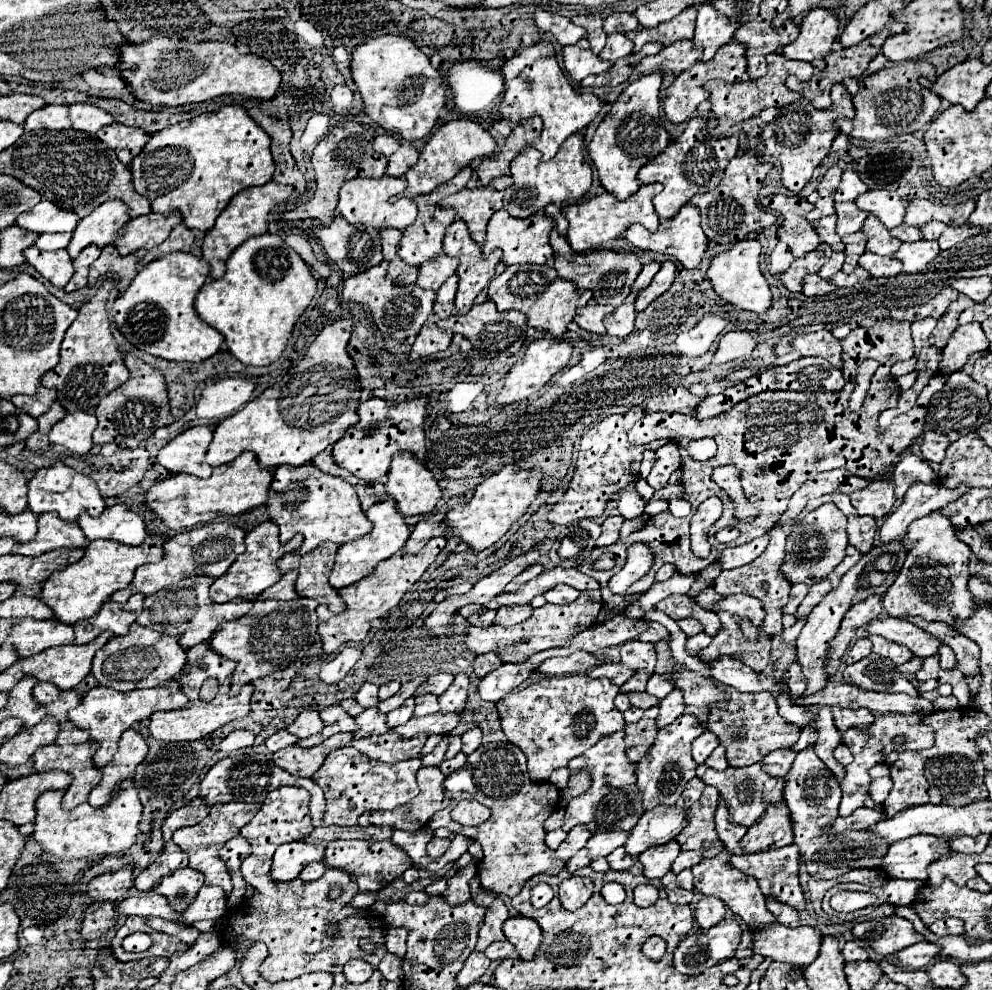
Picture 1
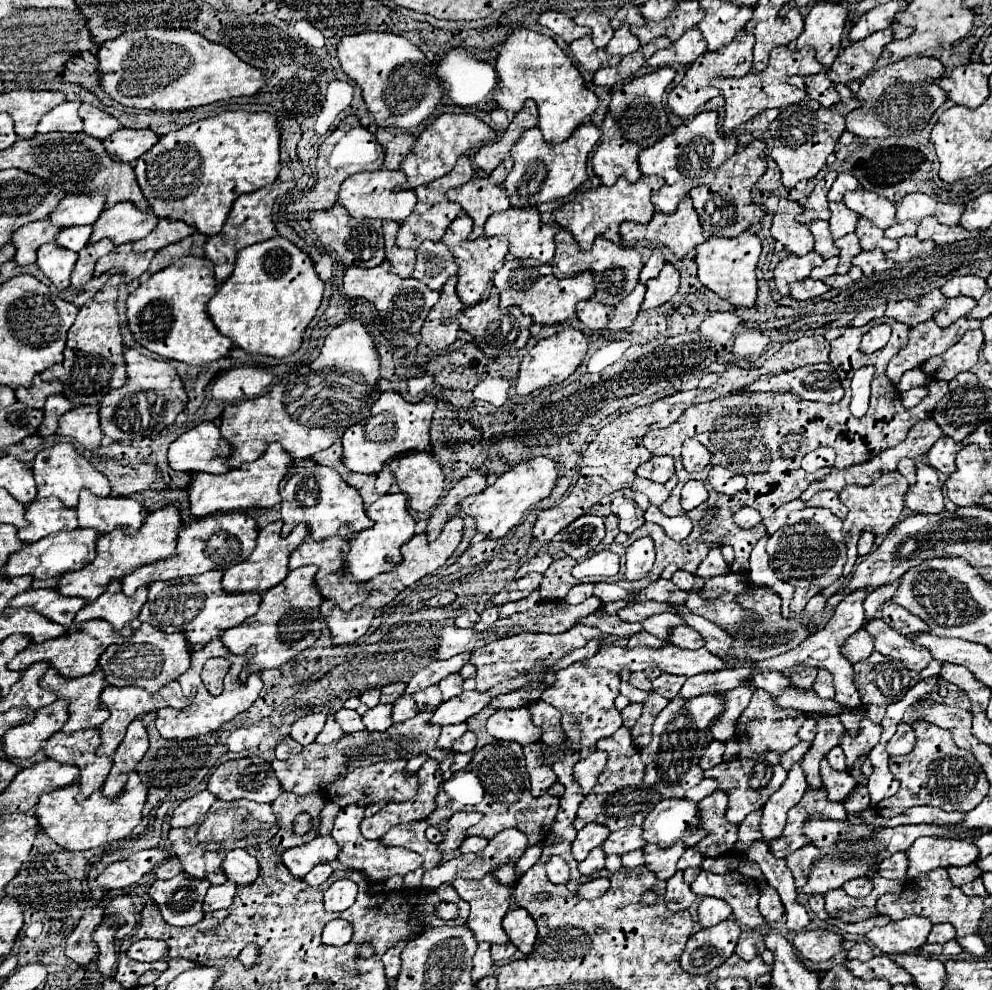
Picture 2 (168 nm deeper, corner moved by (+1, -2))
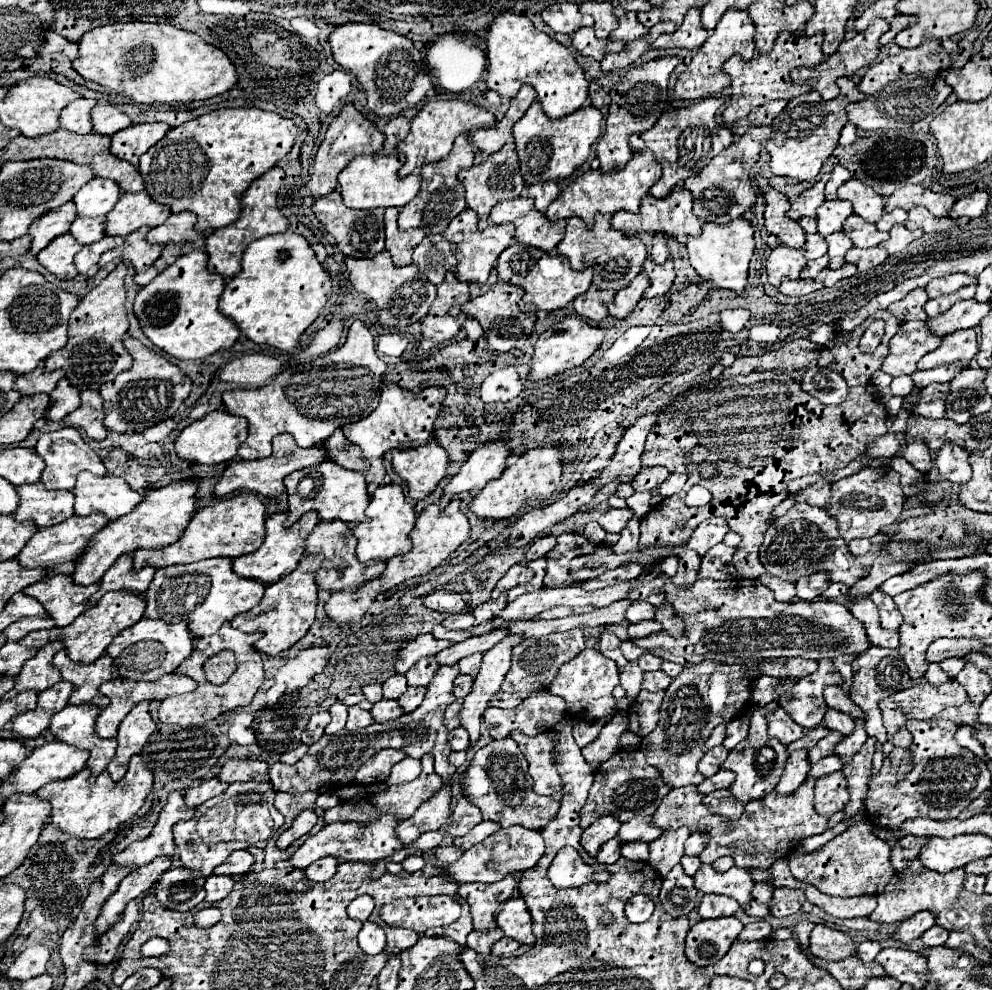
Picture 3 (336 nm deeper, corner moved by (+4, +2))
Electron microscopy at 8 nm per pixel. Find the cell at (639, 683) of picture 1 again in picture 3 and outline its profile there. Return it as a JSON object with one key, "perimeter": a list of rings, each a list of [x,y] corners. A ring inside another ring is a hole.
{"perimeter":[[[648,653],[648,655],[642,655],[642,657],[638,659],[638,665],[640,665],[642,671],[656,671],[656,669],[660,669],[662,659],[656,657],[656,655],[652,655],[652,653]]]}

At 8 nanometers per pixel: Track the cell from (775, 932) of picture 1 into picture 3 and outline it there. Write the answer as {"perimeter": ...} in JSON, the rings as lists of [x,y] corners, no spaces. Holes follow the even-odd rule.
{"perimeter":[[[816,925],[810,933],[808,953],[826,961],[840,961],[854,955],[854,943],[842,931],[830,929],[826,925]]]}

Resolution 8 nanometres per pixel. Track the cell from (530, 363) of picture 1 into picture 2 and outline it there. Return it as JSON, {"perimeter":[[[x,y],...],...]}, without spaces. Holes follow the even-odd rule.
{"perimeter":[[[563,329],[551,337],[541,339],[521,361],[519,377],[517,377],[517,395],[527,395],[539,387],[549,387],[549,385],[559,385],[563,383],[581,363],[583,357],[587,355],[589,341],[579,329]]]}

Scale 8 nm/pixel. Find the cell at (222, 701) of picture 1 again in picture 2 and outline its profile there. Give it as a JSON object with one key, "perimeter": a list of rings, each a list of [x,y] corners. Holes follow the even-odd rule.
{"perimeter":[[[213,639],[213,641],[207,643],[205,647],[193,651],[193,653],[191,653],[191,667],[189,667],[189,671],[187,671],[187,677],[195,677],[193,683],[195,683],[195,687],[197,687],[197,695],[193,697],[191,705],[185,707],[185,709],[161,709],[161,711],[159,711],[159,717],[157,717],[157,731],[161,733],[161,737],[165,737],[165,739],[191,739],[191,737],[197,737],[197,735],[213,733],[213,731],[219,729],[223,723],[231,721],[235,715],[247,711],[247,709],[255,703],[255,699],[259,697],[259,691],[261,691],[263,683],[261,683],[259,673],[251,673],[245,683],[239,681],[239,671],[241,671],[241,667],[243,667],[243,661],[245,661],[243,657],[237,657],[237,655],[227,653],[227,649],[223,647],[221,639]],[[203,651],[205,651],[205,655],[209,655],[207,651],[223,651],[223,655],[233,661],[233,665],[231,665],[231,669],[229,669],[229,673],[227,673],[227,677],[225,677],[225,689],[223,689],[223,693],[217,695],[217,697],[209,695],[209,691],[205,689],[205,685],[201,683],[201,679],[199,679],[199,675],[197,675],[197,671],[203,667],[203,665],[201,665],[203,659],[199,657]]]}

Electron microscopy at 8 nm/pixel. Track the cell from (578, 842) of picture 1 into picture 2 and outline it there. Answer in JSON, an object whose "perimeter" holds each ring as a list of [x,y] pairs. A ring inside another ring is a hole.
{"perimeter":[[[589,823],[585,825],[579,833],[577,839],[573,841],[573,857],[577,861],[583,861],[591,849],[599,847],[603,843],[603,839],[607,839],[607,835],[611,835],[611,831],[599,823]]]}

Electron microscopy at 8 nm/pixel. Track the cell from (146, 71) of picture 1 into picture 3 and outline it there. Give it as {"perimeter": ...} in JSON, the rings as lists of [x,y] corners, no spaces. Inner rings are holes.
{"perimeter":[[[132,21],[132,23],[102,25],[88,31],[82,37],[82,41],[78,43],[78,51],[80,51],[80,57],[74,61],[74,69],[86,81],[94,81],[114,93],[120,93],[128,97],[132,103],[178,105],[178,103],[188,103],[188,101],[200,101],[200,99],[222,95],[238,83],[236,67],[228,59],[228,55],[224,55],[222,49],[206,43],[196,33],[172,27],[170,23]]]}

